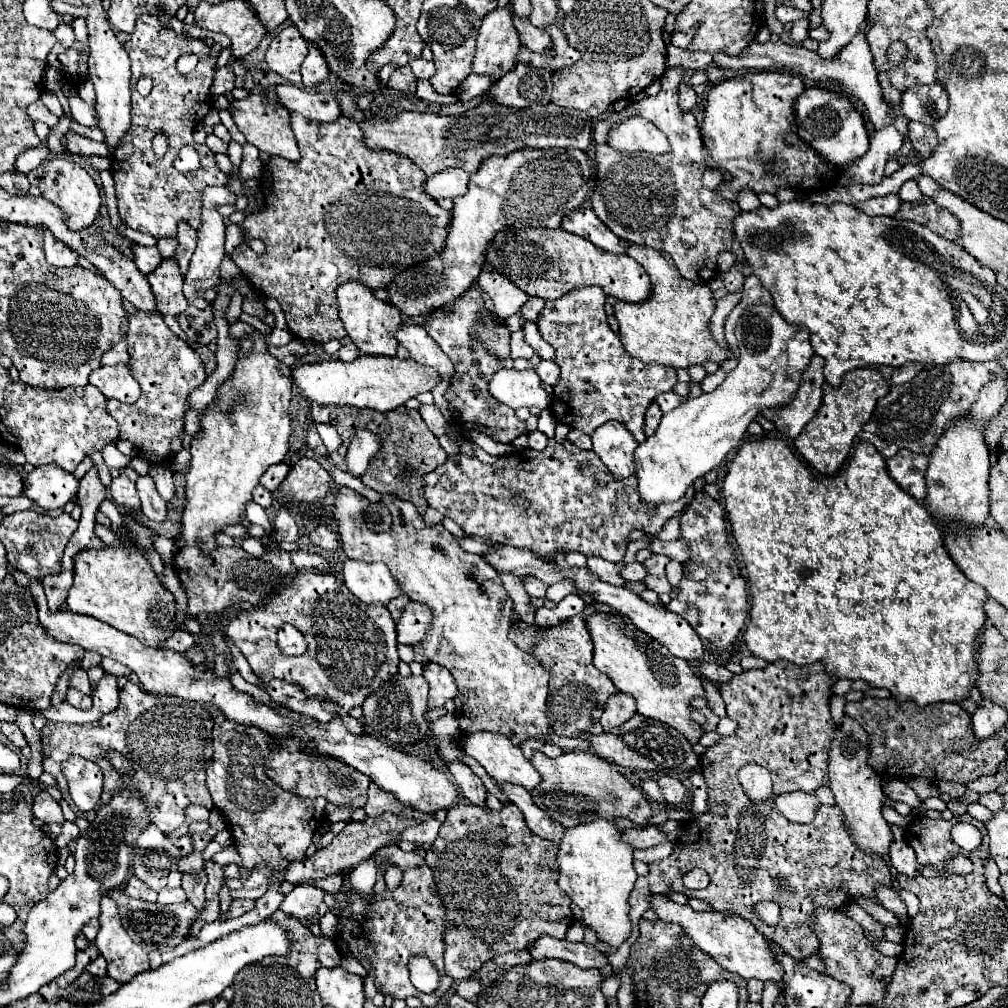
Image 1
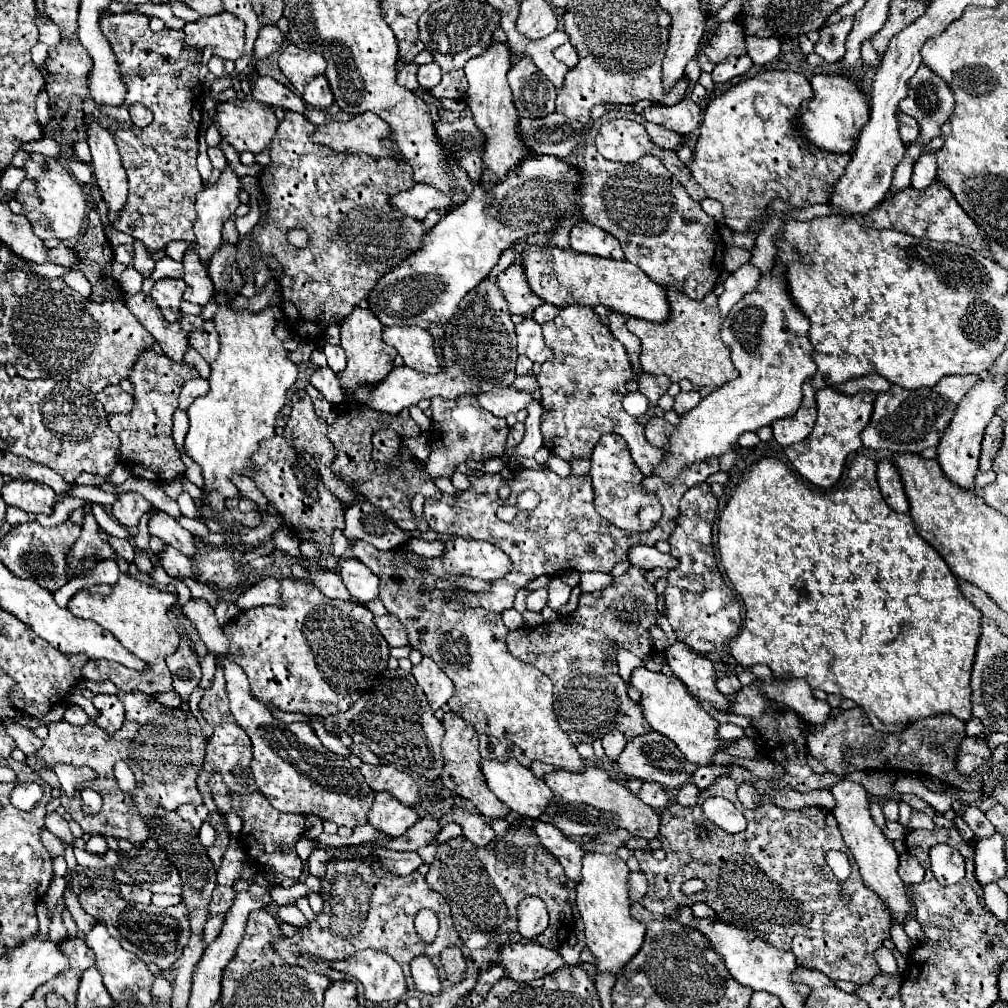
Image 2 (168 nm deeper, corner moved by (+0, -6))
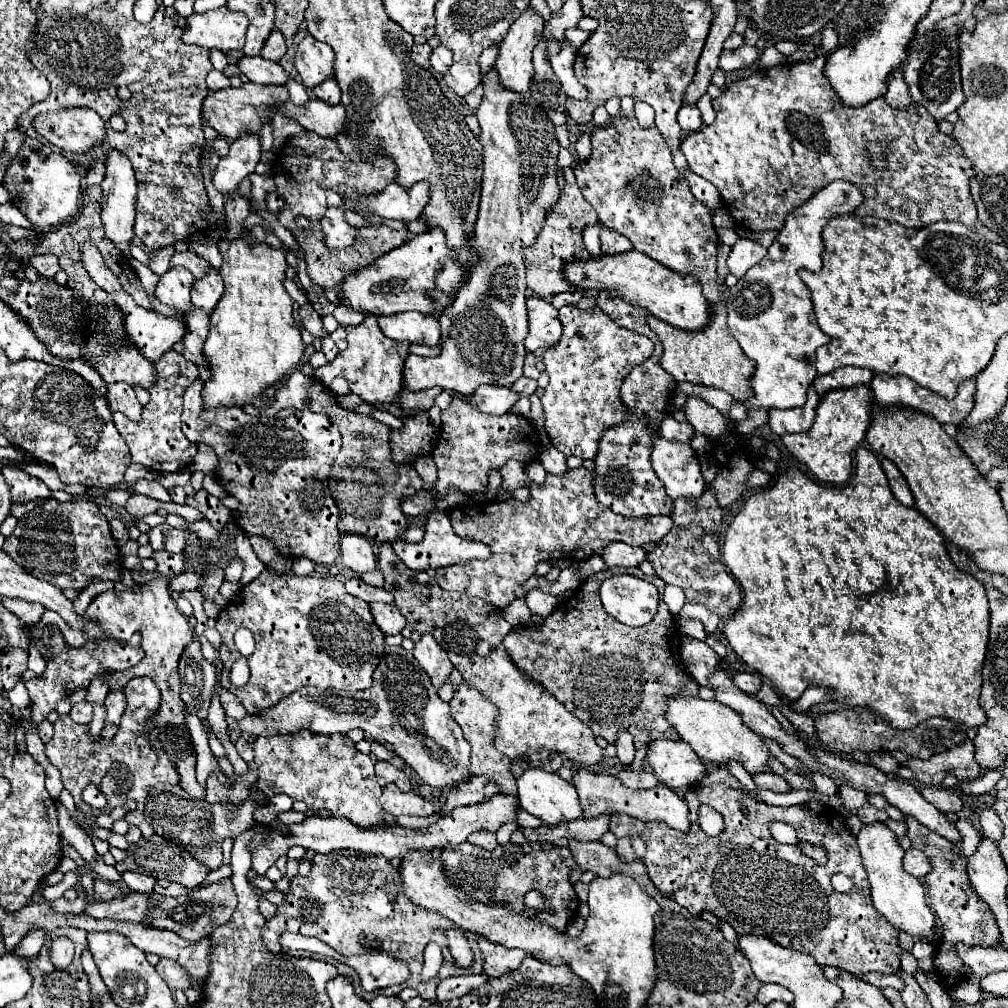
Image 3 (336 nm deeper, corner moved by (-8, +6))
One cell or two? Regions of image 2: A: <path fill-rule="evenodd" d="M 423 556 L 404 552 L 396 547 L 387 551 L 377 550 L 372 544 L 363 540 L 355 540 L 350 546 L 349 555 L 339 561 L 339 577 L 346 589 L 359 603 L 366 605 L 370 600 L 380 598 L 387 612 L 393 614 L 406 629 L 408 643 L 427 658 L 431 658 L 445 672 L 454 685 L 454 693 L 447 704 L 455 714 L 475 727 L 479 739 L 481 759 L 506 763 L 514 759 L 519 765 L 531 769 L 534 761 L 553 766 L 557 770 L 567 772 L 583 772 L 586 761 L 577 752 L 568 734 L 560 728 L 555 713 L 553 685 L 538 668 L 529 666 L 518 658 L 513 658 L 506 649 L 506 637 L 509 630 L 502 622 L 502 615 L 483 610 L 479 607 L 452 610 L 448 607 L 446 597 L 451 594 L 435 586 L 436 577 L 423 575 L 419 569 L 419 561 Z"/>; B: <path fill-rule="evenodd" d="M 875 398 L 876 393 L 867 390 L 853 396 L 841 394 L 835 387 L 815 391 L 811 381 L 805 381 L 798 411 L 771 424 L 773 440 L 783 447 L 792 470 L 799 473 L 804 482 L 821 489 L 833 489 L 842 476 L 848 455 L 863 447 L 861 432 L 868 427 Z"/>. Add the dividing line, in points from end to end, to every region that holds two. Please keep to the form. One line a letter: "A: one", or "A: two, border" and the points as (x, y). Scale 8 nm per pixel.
A: two, border (349, 555), (359, 559), (379, 579), (379, 597)
B: two, border (815, 391), (816, 416), (811, 431), (801, 441), (783, 447)

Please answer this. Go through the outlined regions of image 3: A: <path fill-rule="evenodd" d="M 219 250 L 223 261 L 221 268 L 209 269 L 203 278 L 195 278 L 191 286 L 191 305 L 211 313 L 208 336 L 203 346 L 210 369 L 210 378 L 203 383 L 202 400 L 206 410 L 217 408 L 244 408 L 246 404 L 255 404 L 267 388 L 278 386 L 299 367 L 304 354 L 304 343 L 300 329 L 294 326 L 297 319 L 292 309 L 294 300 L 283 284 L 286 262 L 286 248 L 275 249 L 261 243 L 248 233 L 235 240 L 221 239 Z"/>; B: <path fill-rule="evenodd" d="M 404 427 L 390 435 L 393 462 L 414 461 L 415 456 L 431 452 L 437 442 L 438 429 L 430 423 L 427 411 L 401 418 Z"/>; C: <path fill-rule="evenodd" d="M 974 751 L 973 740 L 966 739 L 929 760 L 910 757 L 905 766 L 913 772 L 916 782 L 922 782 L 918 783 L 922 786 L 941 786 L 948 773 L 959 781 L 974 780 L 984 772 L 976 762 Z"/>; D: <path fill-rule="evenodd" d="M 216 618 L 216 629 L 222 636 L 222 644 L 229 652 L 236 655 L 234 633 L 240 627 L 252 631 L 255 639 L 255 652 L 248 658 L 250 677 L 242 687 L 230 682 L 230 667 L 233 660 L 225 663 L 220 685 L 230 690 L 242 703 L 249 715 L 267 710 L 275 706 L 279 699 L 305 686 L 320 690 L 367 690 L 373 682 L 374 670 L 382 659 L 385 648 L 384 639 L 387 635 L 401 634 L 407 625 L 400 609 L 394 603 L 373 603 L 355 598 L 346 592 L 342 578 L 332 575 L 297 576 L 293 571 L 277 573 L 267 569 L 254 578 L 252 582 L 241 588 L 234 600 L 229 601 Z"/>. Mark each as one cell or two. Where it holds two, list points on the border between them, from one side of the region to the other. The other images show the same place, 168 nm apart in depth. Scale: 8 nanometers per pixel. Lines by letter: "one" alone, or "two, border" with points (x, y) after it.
A: two, border (220, 269), (219, 274), (224, 288), (219, 300), (210, 312)
B: one
C: one
D: two, border (369, 605), (371, 616), (378, 628), (386, 635)

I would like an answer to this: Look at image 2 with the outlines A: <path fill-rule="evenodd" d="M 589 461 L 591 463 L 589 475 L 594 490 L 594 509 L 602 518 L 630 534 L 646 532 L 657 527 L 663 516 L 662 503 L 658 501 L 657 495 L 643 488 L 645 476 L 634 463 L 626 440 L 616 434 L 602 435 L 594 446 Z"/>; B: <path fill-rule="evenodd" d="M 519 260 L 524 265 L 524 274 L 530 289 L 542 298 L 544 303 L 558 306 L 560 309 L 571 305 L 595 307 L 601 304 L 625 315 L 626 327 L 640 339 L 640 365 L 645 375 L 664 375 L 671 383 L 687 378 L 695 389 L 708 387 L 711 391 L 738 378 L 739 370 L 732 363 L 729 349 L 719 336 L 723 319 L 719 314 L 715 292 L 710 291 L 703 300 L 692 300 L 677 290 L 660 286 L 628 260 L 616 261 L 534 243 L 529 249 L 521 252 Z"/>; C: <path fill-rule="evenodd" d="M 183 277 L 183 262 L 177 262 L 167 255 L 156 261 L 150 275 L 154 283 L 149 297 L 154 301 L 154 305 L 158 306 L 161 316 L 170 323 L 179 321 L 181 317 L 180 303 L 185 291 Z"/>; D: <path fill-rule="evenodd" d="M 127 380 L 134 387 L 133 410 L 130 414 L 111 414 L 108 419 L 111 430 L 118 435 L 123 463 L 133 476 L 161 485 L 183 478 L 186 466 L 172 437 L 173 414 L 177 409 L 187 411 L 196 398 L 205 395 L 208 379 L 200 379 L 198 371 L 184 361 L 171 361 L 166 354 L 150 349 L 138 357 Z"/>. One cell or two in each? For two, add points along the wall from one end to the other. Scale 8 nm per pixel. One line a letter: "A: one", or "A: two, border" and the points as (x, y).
A: one
B: two, border (668, 288), (668, 319), (663, 322), (652, 322), (638, 317), (627, 317)
C: two, border (182, 279), (161, 277), (154, 282)
D: two, border (199, 378), (190, 379), (181, 388), (178, 396), (179, 408)

